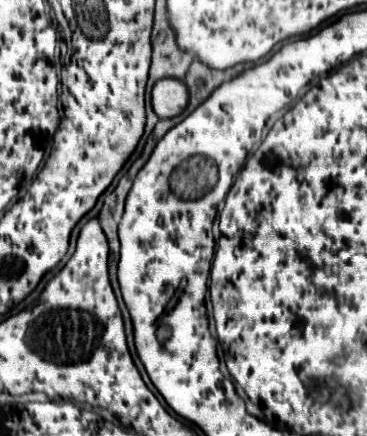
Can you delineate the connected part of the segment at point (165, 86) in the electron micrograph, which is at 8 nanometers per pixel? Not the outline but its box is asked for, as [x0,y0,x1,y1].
[152,77,190,119]

